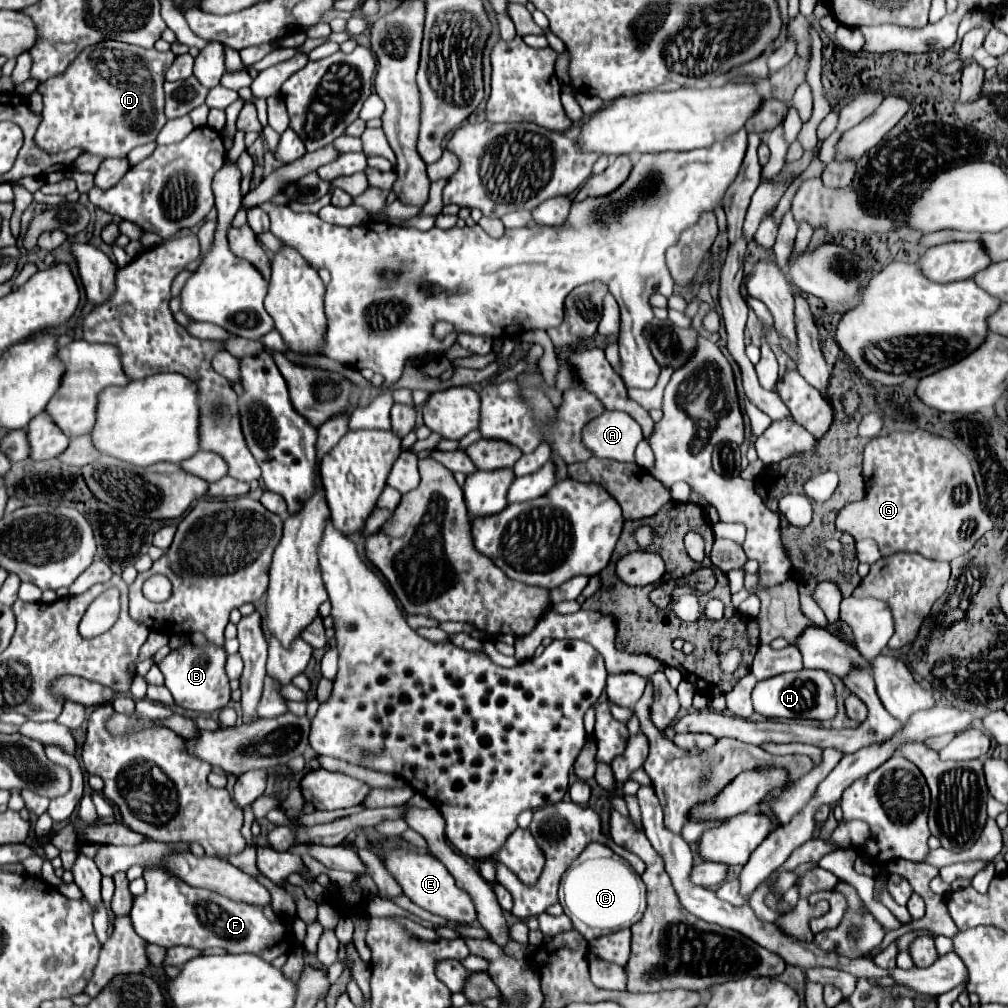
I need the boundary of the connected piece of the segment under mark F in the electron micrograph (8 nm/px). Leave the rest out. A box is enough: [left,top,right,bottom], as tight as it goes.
[130,869,290,961]

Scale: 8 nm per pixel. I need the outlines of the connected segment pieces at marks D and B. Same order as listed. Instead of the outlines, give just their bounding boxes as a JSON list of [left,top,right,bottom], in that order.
[[34,41,176,157],[160,643,230,713]]

